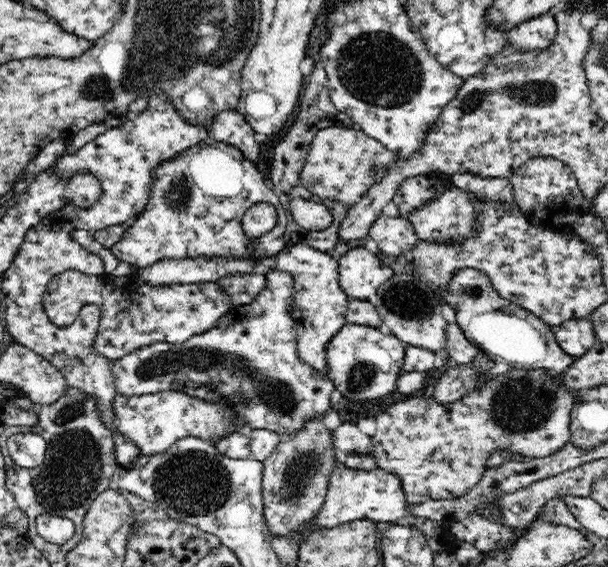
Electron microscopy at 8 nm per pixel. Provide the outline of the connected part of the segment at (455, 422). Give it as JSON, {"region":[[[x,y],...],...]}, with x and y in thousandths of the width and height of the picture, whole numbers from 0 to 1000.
{"region":[[[840,647],[827,661],[808,663],[791,684],[775,688],[745,713],[722,713],[712,700],[679,700],[650,711],[620,732],[620,767],[613,771],[612,804],[618,824],[660,843],[671,887],[696,887],[709,880],[758,878],[791,848],[799,831],[801,806],[813,795],[855,799],[873,808],[910,802],[939,778],[939,721],[949,691],[924,675],[921,660],[900,651],[863,654]]]}

